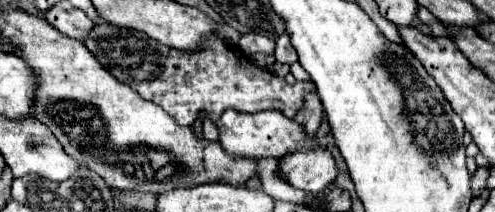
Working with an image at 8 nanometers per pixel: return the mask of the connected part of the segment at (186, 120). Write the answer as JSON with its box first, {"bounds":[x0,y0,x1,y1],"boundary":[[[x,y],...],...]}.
{"bounds":[82,24,316,126],"boundary":[[[94,24],[82,42],[116,80],[136,90],[144,100],[162,106],[180,126],[192,126],[200,112],[206,112],[206,118],[218,122],[226,108],[236,112],[280,110],[284,116],[294,118],[302,108],[304,94],[316,90],[312,82],[296,82],[290,86],[284,78],[258,68],[246,56],[236,54],[216,36],[210,36],[196,52],[182,52],[160,44],[138,30],[118,28],[114,24]]]}

